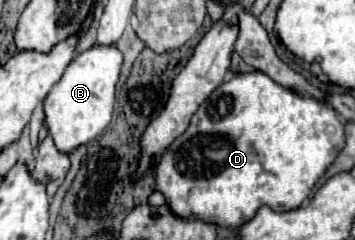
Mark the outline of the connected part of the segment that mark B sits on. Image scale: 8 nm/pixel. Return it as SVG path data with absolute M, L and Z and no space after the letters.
M96 43L90 49L76 55L76 59L68 65L60 83L52 87L52 91L44 101L44 113L50 135L60 151L70 153L78 145L98 137L110 125L122 61L124 57L114 43L112 45Z

